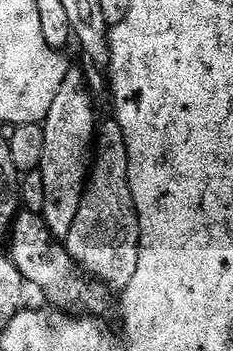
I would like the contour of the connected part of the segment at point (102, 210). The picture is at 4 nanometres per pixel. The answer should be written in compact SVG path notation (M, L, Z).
M108 119L104 125L102 122L97 129L97 141L97 156L89 177L91 186L84 192L77 219L73 219L74 230L68 232L65 238L65 248L76 266L84 270L94 265L111 265L112 271L119 273L120 286L125 287L137 271L139 212L135 210L129 187L127 149L123 146L125 135L119 122L114 119Z

